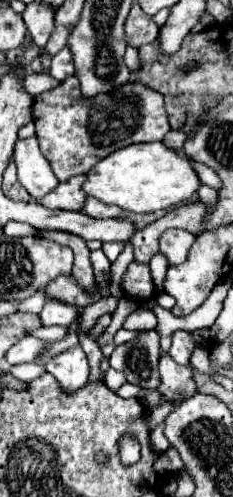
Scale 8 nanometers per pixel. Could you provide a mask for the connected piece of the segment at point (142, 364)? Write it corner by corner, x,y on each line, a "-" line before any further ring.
146,330
136,340
116,346
112,354
112,368
124,372
130,384
142,388
158,388
160,386
156,362
158,352
160,352
158,332

